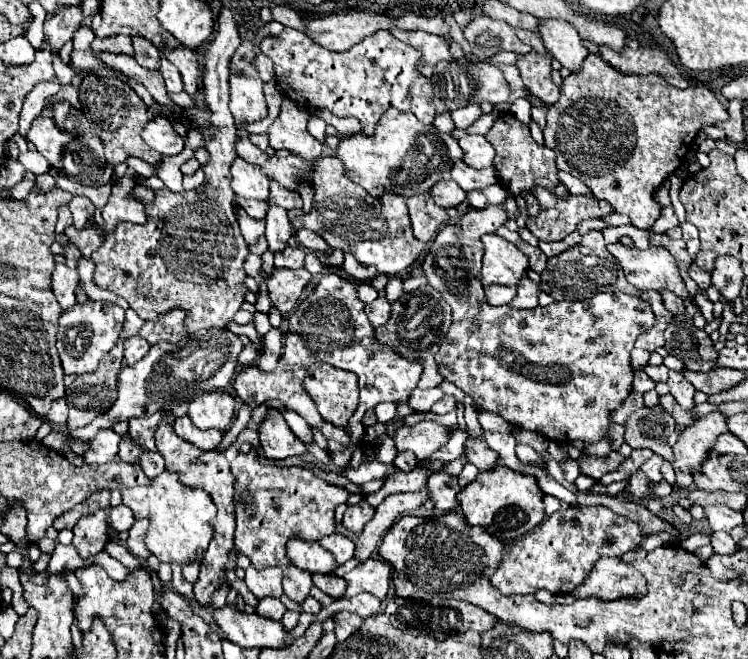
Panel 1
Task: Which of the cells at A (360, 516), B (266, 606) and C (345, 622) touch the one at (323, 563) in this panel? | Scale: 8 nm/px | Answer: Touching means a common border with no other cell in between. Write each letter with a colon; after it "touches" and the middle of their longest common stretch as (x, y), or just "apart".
A: apart
B: apart
C: apart

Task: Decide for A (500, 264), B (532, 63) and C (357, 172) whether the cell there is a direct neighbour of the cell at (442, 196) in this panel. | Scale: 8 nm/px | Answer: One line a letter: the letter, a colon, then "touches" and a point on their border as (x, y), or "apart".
A: apart
B: apart
C: touches (436, 182)

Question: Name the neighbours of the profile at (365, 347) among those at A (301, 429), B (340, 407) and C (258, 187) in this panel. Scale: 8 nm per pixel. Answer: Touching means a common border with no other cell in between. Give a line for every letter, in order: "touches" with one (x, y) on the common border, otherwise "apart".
A: touches (299, 415)
B: touches (314, 402)
C: apart

